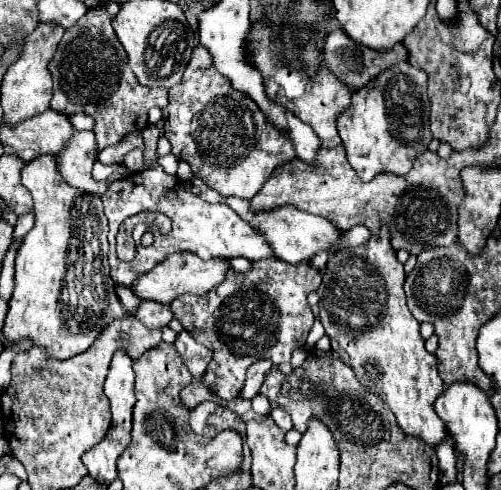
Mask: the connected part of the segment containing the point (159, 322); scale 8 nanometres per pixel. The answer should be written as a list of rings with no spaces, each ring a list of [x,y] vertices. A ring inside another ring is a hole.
[[[141,301],[137,311],[131,313],[131,315],[135,315],[149,329],[161,329],[173,319],[173,313],[171,313],[169,305],[157,303],[157,301]]]

